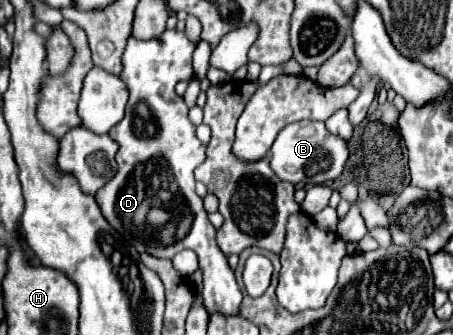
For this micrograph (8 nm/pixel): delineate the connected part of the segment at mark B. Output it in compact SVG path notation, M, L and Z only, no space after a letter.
M295 121L287 125L285 129L281 129L269 151L271 169L275 171L275 175L281 181L289 181L293 185L301 181L307 185L317 185L337 179L345 167L347 157L349 157L347 143L341 137L331 135L325 129L325 123L321 121Z

